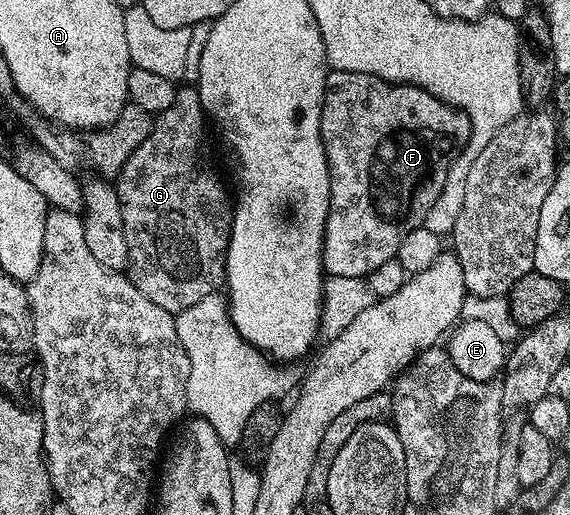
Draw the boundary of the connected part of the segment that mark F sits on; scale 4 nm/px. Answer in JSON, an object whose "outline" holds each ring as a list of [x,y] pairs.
{"outline":[[[331,69],[328,74],[326,99],[322,102],[322,143],[330,169],[330,211],[324,228],[322,249],[322,266],[325,273],[329,276],[365,279],[385,261],[397,258],[404,236],[408,236],[408,232],[412,232],[417,226],[423,225],[436,196],[440,196],[440,188],[444,188],[444,180],[450,170],[450,154],[454,154],[454,150],[462,146],[462,138],[466,138],[466,118],[458,118],[458,114],[454,114],[454,110],[446,110],[446,106],[438,106],[432,93],[418,94],[418,89],[414,90],[410,85],[385,82],[382,78],[364,72]]]}

